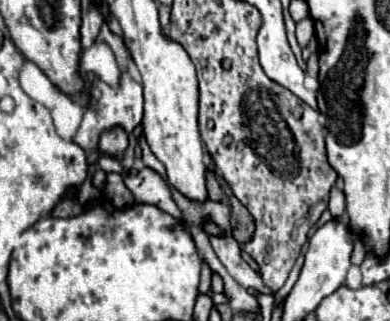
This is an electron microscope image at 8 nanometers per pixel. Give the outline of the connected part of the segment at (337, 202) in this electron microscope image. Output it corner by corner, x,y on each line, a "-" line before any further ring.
339,187
331,189
331,199
329,199
329,211
333,217
345,217
345,197

